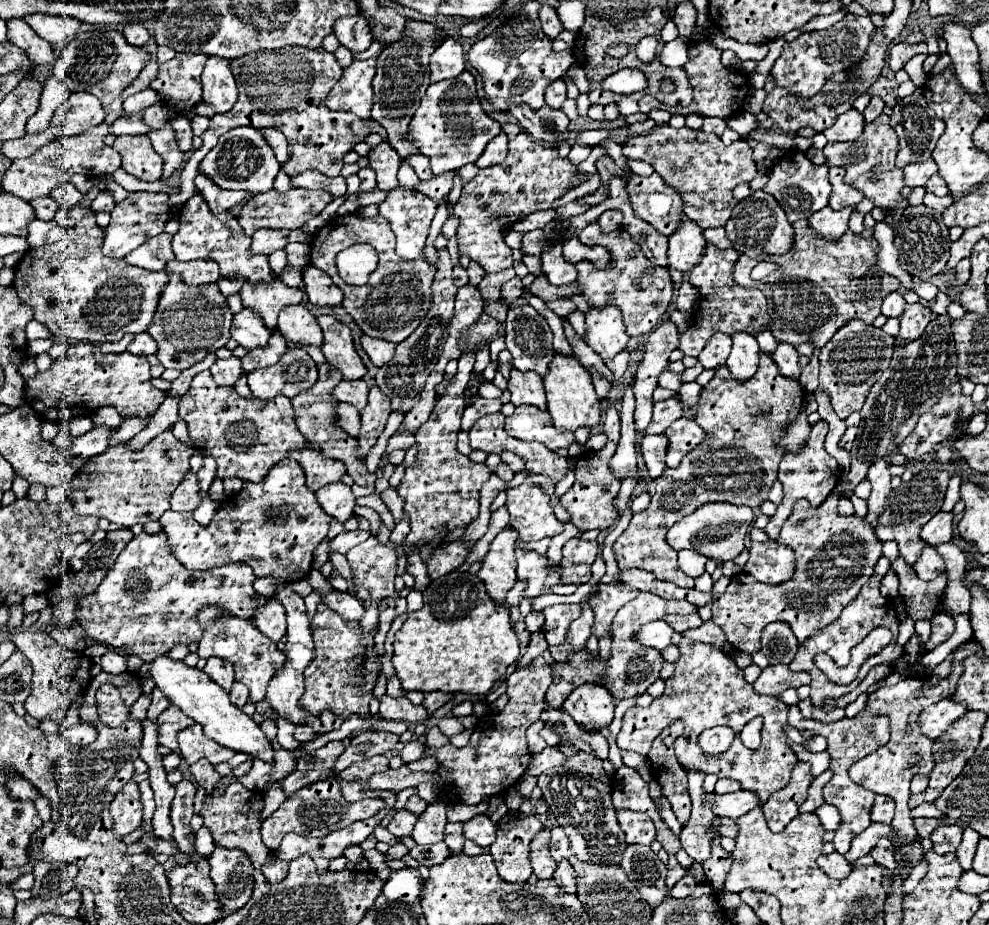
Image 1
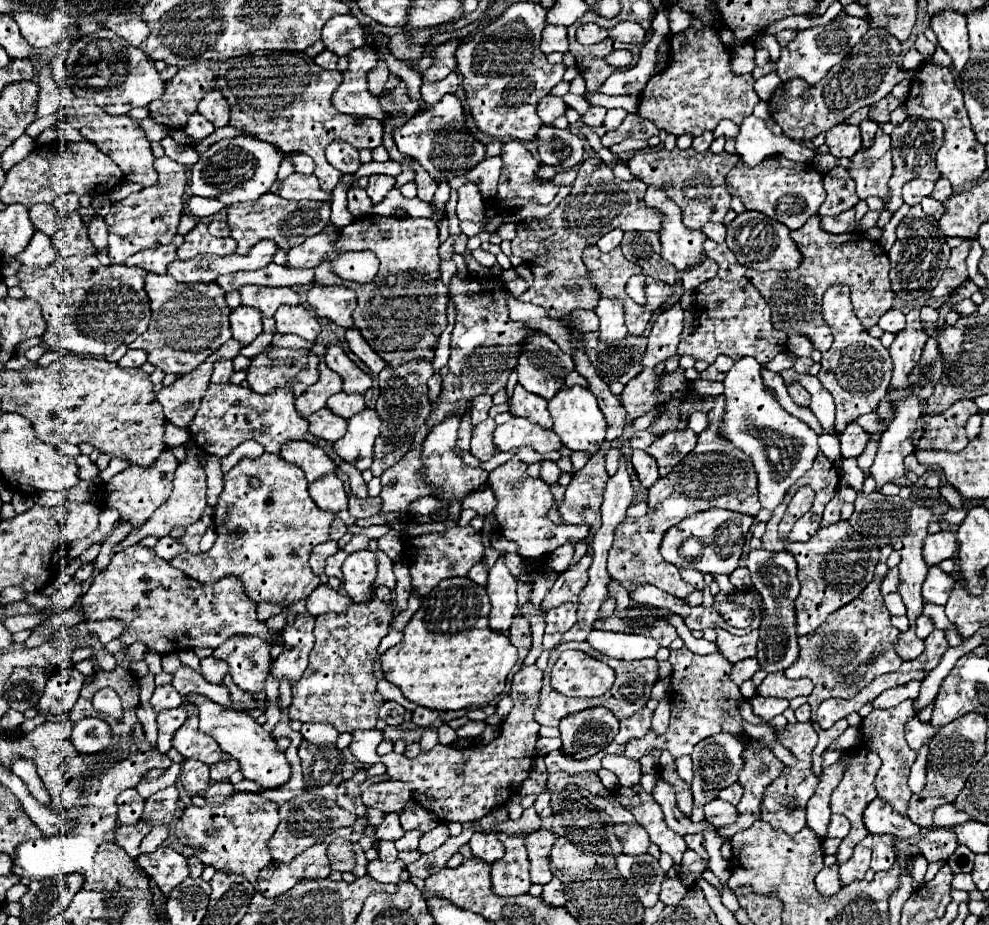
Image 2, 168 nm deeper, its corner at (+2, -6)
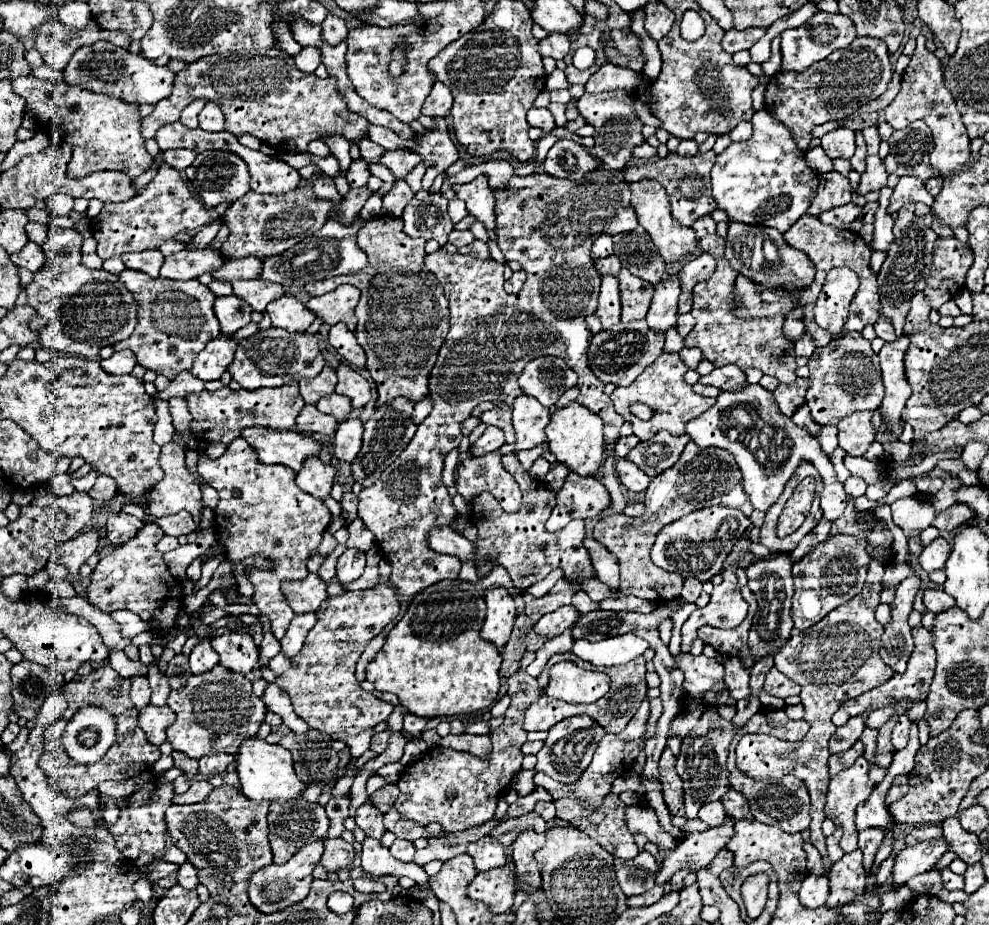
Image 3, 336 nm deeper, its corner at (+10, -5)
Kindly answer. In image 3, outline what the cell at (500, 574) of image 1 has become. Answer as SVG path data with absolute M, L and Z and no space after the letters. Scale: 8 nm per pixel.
M504 587L490 589L484 599L486 599L486 619L480 637L494 643L498 649L502 649L510 639L514 619L516 619L514 599Z

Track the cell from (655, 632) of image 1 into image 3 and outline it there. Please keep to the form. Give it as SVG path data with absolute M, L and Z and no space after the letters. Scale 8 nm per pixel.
M634 633L602 639L598 643L590 643L586 639L580 639L574 643L572 653L580 657L582 661L588 661L592 665L622 665L636 657L640 657L648 649L648 643L640 639Z

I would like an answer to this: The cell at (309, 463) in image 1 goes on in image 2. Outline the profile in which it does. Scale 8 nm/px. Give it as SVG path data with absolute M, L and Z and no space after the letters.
M306 440L284 444L284 448L280 452L280 458L284 458L290 464L300 466L306 472L308 484L320 480L326 474L336 472L336 464L326 456L326 452L320 446L316 446L312 442L306 442Z

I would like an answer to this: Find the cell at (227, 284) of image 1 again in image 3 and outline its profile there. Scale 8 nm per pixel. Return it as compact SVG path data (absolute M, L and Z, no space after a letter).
M242 257L242 259L226 259L226 263L212 273L214 279L232 281L232 279L254 279L260 275L260 259L258 257Z

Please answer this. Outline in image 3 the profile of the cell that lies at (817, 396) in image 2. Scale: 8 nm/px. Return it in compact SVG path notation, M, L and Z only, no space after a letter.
M708 235L700 241L700 247L708 251L716 259L716 271L706 281L706 287L702 289L702 283L694 287L694 305L692 315L696 319L694 329L684 339L686 347L698 347L704 353L704 359L712 361L716 367L724 365L738 365L740 369L756 367L762 369L764 375L776 377L780 383L792 383L796 379L796 355L794 355L794 341L784 337L782 323L784 315L776 317L762 317L762 319L738 319L734 315L732 307L732 289L736 271L730 267L728 259L724 257L724 239L720 235Z

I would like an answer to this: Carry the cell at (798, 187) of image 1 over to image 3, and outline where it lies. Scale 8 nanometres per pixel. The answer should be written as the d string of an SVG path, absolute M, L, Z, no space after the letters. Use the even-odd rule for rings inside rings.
M764 109L752 117L754 135L748 141L732 143L724 149L712 167L712 197L718 209L726 211L730 221L746 225L774 227L786 233L810 207L816 197L818 177L808 167L790 129ZM786 197L786 201L778 201Z

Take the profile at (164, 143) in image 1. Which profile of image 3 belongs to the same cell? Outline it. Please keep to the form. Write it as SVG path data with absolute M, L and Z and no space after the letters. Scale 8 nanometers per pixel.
M162 165L160 175L152 179L134 199L126 203L104 203L98 217L92 219L92 237L98 241L98 257L110 259L128 251L158 249L164 241L174 239L180 231L196 231L210 223L210 211L198 203L180 173L170 165Z

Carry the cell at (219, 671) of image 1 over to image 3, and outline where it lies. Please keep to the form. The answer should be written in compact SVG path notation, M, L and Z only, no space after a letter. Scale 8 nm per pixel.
M204 639L190 653L190 669L192 669L194 675L200 675L200 673L210 671L214 665L218 665L218 655L210 647L208 639Z

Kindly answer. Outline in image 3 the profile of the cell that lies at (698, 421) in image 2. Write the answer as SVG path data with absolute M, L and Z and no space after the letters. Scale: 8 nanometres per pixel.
M750 385L746 391L720 393L710 411L686 423L686 433L698 447L722 447L736 457L744 479L744 491L758 511L768 511L778 501L784 485L788 483L788 469L796 469L802 459L808 459L822 475L824 489L820 495L820 505L824 517L828 521L836 521L848 505L850 497L844 491L844 485L836 481L834 467L820 443L796 427L790 417L782 415L774 403L774 395L760 385Z

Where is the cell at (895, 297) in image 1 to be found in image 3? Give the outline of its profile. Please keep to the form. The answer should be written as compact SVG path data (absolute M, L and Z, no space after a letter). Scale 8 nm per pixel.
M880 319L880 321L874 325L874 329L876 329L876 335L878 335L880 339L884 339L886 343L890 343L890 341L896 339L894 327L892 327L892 323L890 323L888 319Z

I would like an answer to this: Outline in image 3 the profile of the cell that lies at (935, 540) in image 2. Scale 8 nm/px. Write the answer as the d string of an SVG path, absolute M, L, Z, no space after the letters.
M938 537L928 547L922 549L922 553L920 553L920 565L928 573L936 571L936 569L944 569L948 555L950 555L950 543L944 537Z

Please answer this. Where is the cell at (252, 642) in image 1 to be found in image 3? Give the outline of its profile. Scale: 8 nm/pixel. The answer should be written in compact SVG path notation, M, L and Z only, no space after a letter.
M228 631L210 639L214 651L220 655L220 665L236 673L250 673L258 663L258 649L248 633Z

